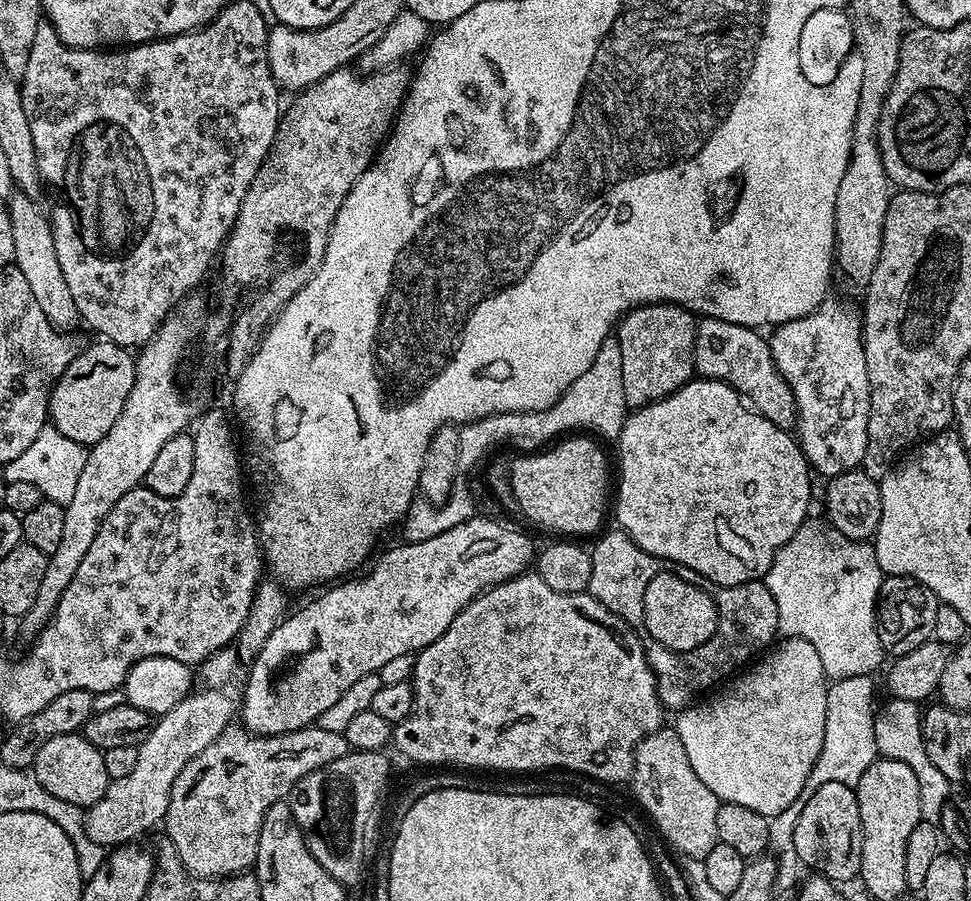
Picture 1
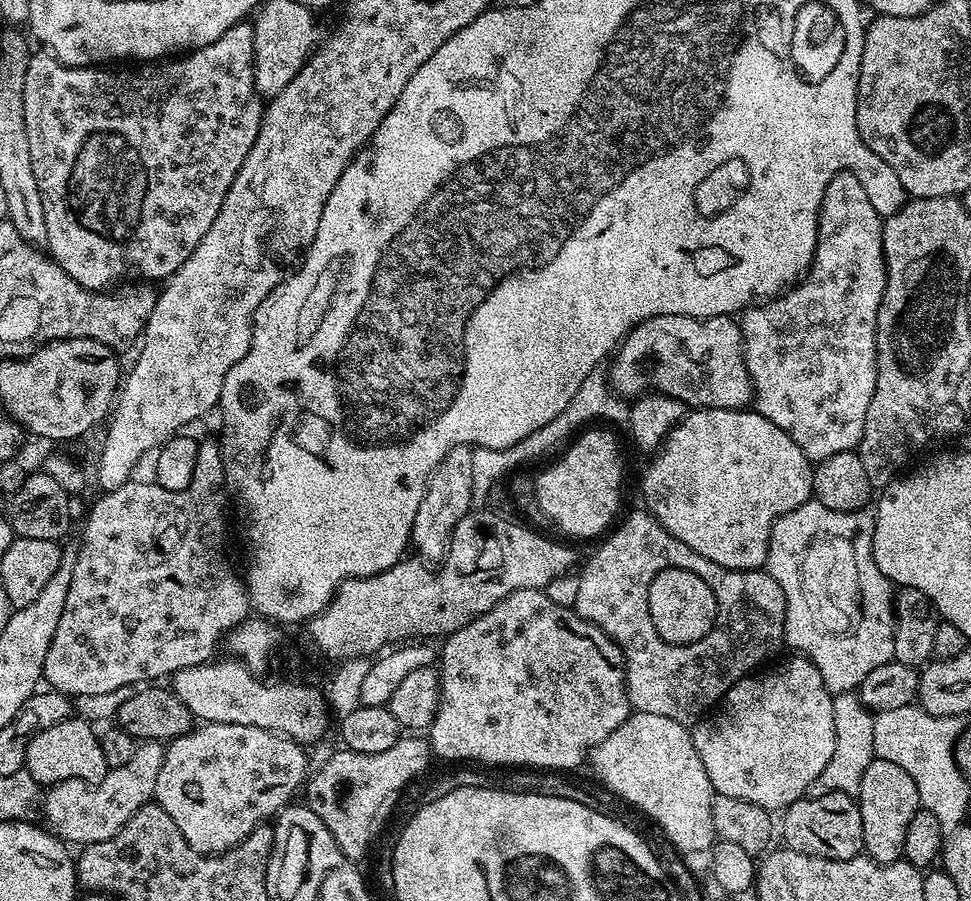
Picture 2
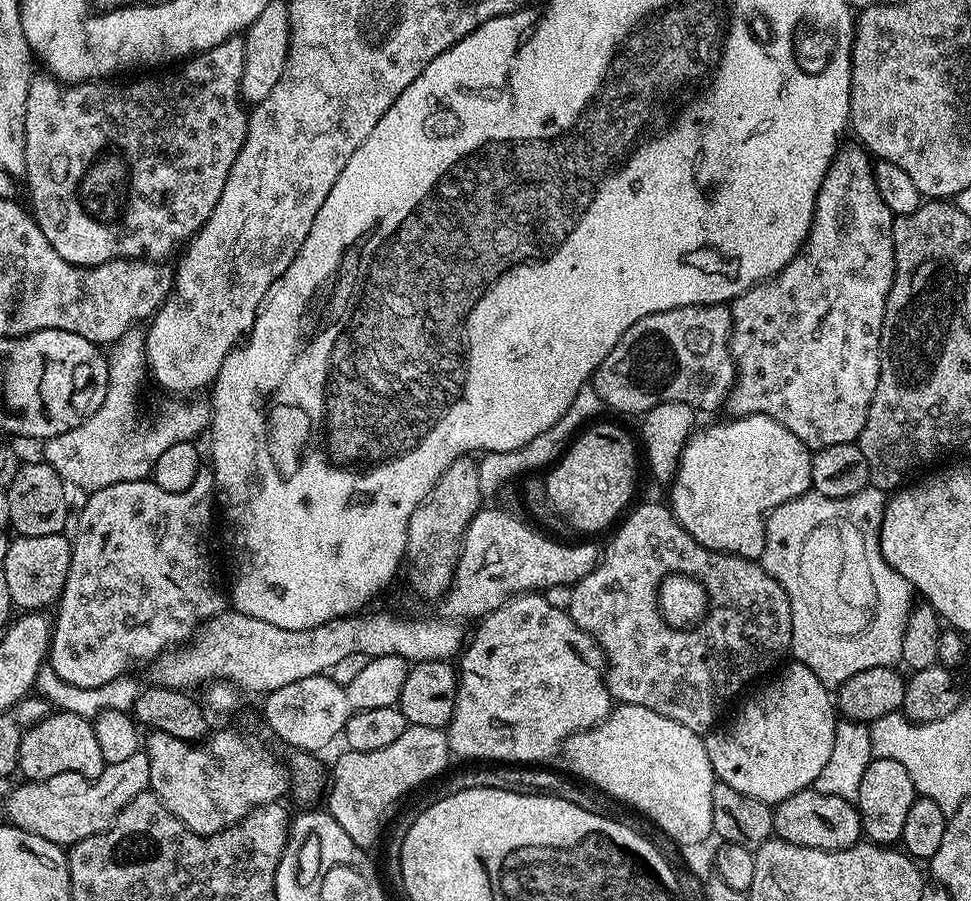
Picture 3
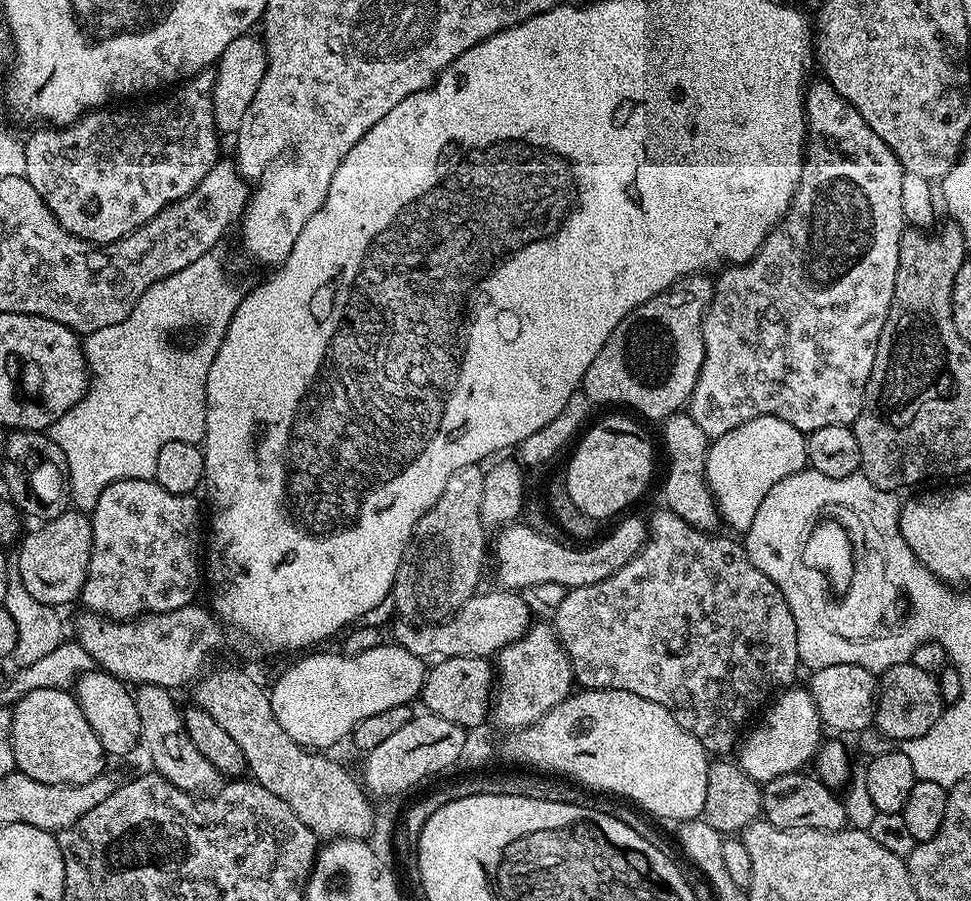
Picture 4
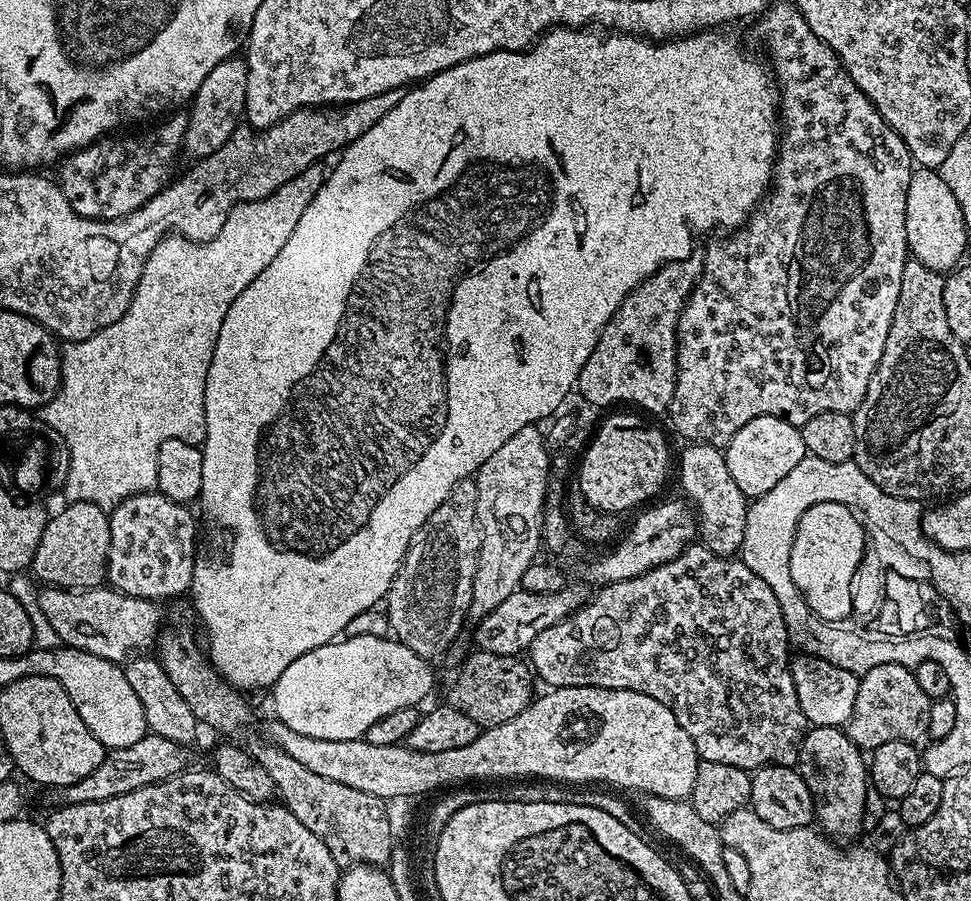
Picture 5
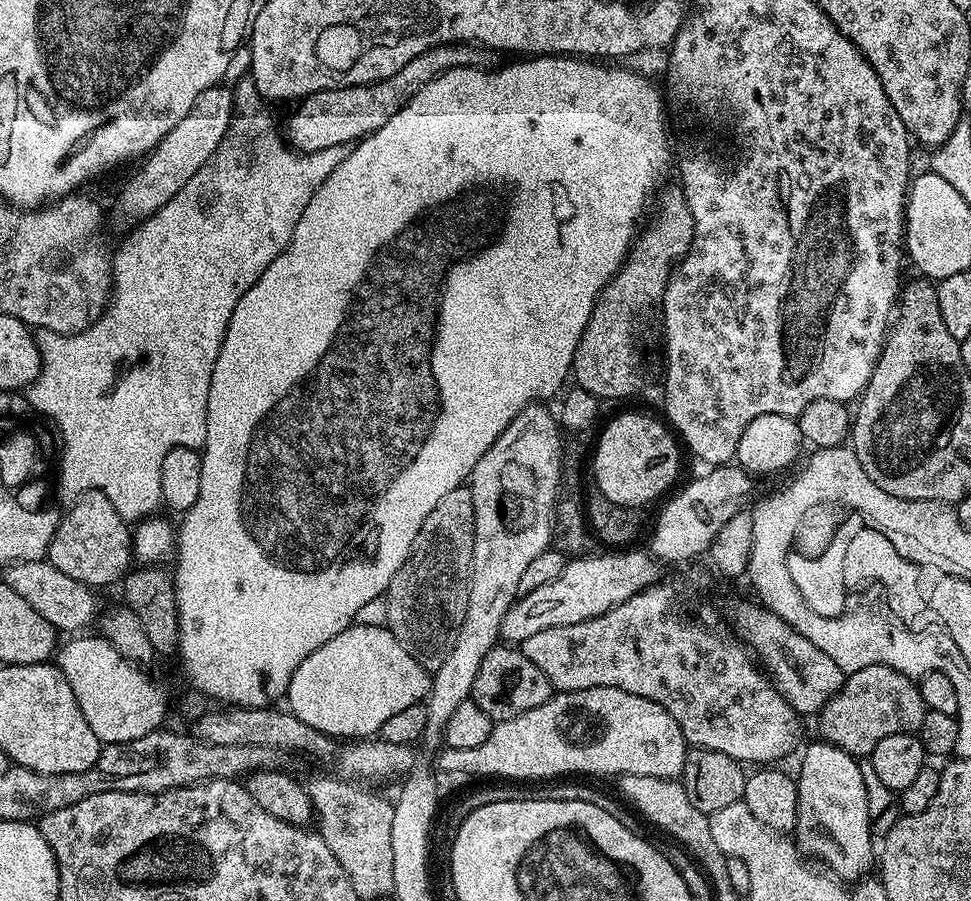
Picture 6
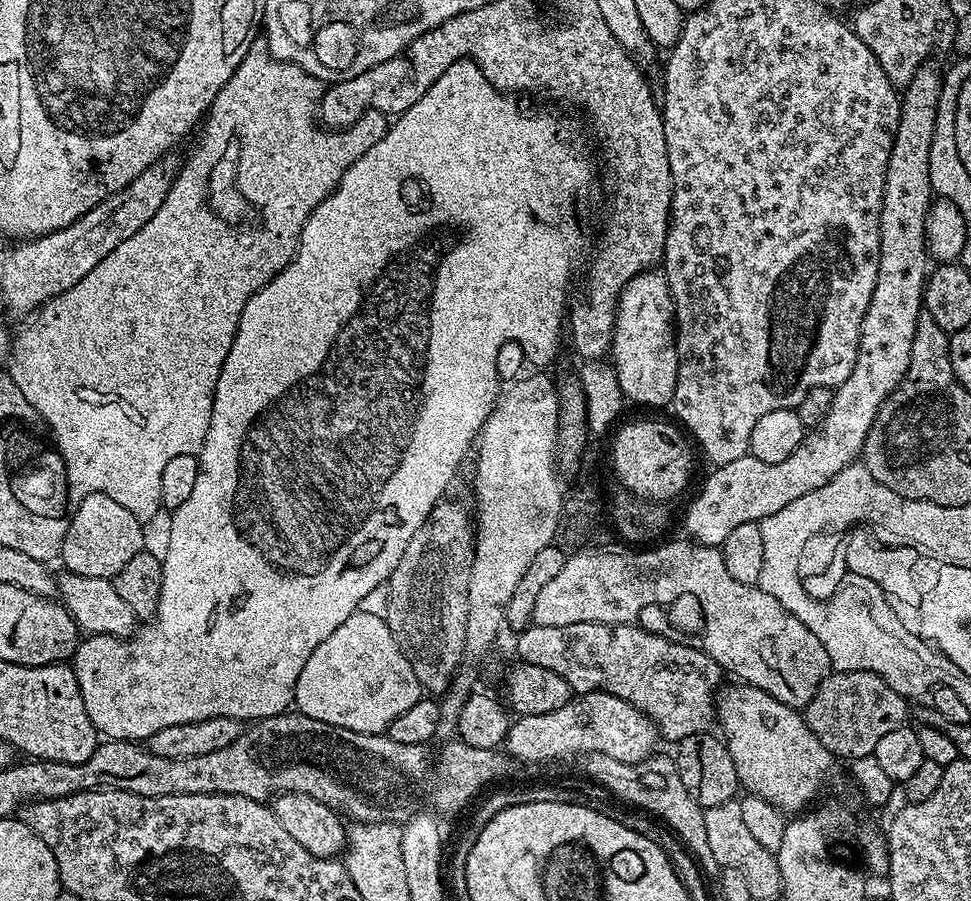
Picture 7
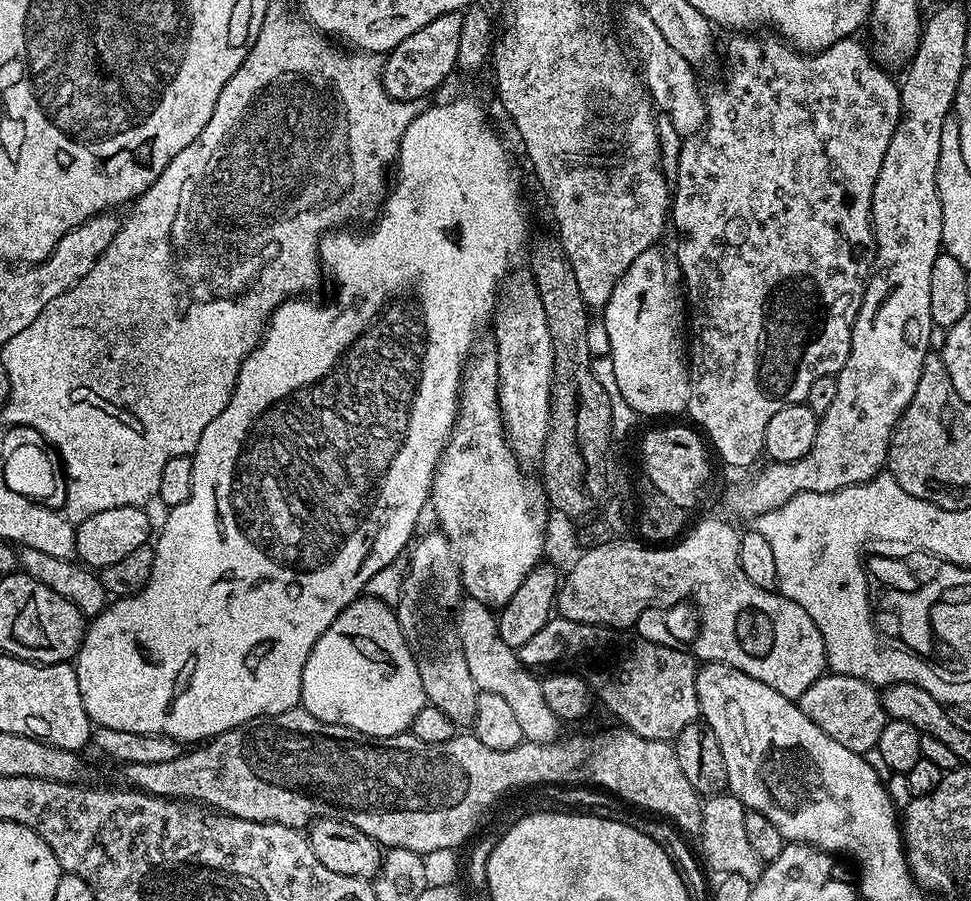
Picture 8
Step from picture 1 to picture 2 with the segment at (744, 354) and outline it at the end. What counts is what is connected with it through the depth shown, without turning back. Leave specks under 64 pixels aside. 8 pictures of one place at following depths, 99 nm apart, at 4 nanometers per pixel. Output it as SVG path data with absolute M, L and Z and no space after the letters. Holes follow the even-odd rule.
M652 316L637 324L624 337L615 357L617 360L610 367L610 382L617 393L625 398L635 397L641 390L647 389L649 380L653 384L651 387L659 393L681 402L692 400L693 409L715 405L718 408L744 410L754 400L752 376L748 372L744 350L744 333L735 319L726 316Z

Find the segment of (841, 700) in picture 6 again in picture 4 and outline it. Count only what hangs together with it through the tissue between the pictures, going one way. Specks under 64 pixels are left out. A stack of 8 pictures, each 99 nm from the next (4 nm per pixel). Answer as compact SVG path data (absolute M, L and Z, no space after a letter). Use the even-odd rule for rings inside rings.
M911 662L895 664L893 668L887 668L879 677L874 727L892 742L918 738L938 722L945 707L940 693L940 681L933 673L922 670Z

